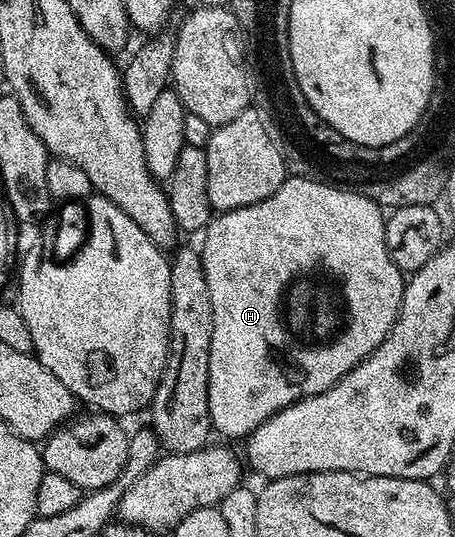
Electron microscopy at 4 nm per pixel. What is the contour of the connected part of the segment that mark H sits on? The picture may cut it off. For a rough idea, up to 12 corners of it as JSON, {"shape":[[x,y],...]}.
{"shape":[[287,177],[201,235],[210,424],[245,439],[388,336],[383,207]]}

